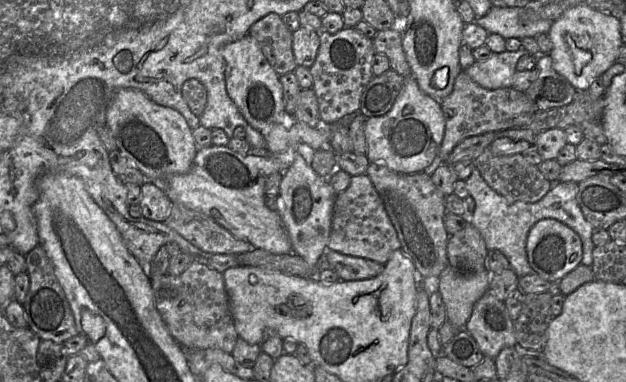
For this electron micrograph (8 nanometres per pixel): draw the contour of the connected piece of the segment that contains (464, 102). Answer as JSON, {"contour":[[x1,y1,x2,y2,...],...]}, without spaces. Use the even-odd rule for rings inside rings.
{"contour":[[462,70,455,79,452,92,441,101,445,117,445,133,438,162,445,162,453,148,468,137,510,128,525,128,538,111,524,92,513,87,489,90,474,82]]}

